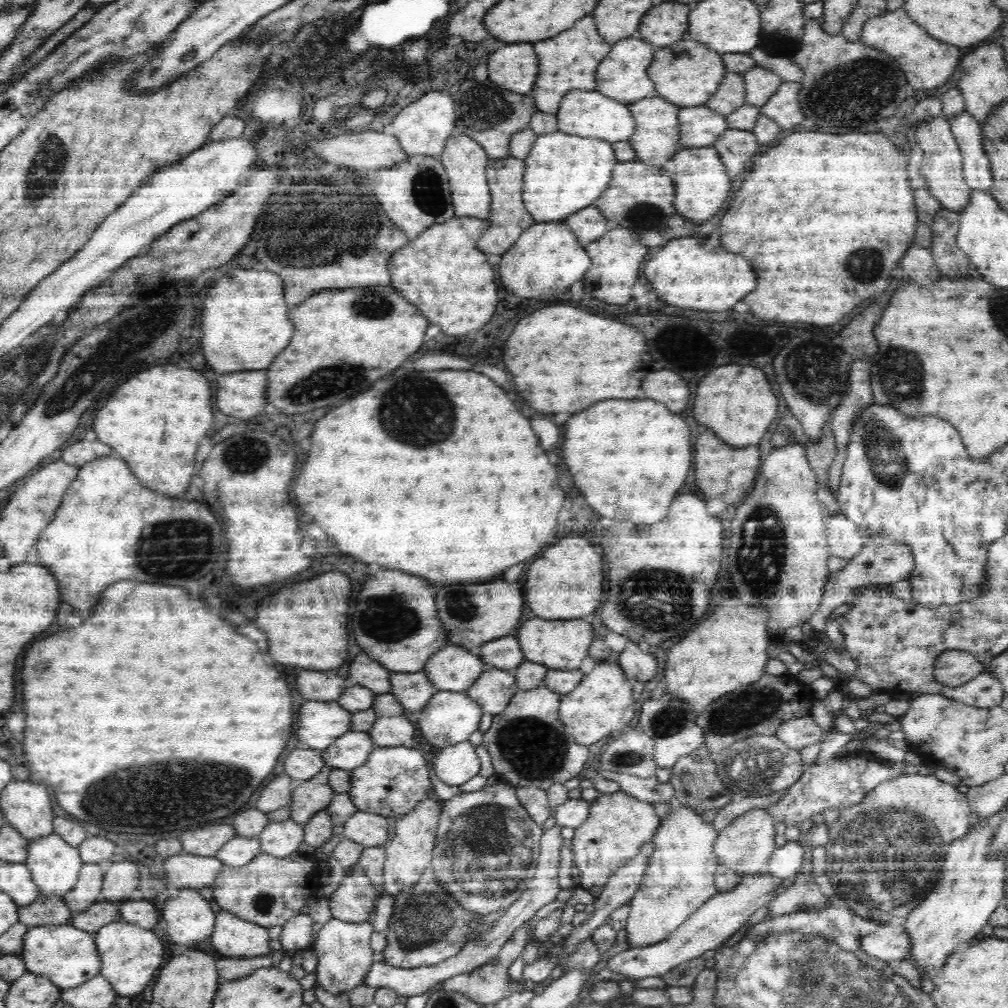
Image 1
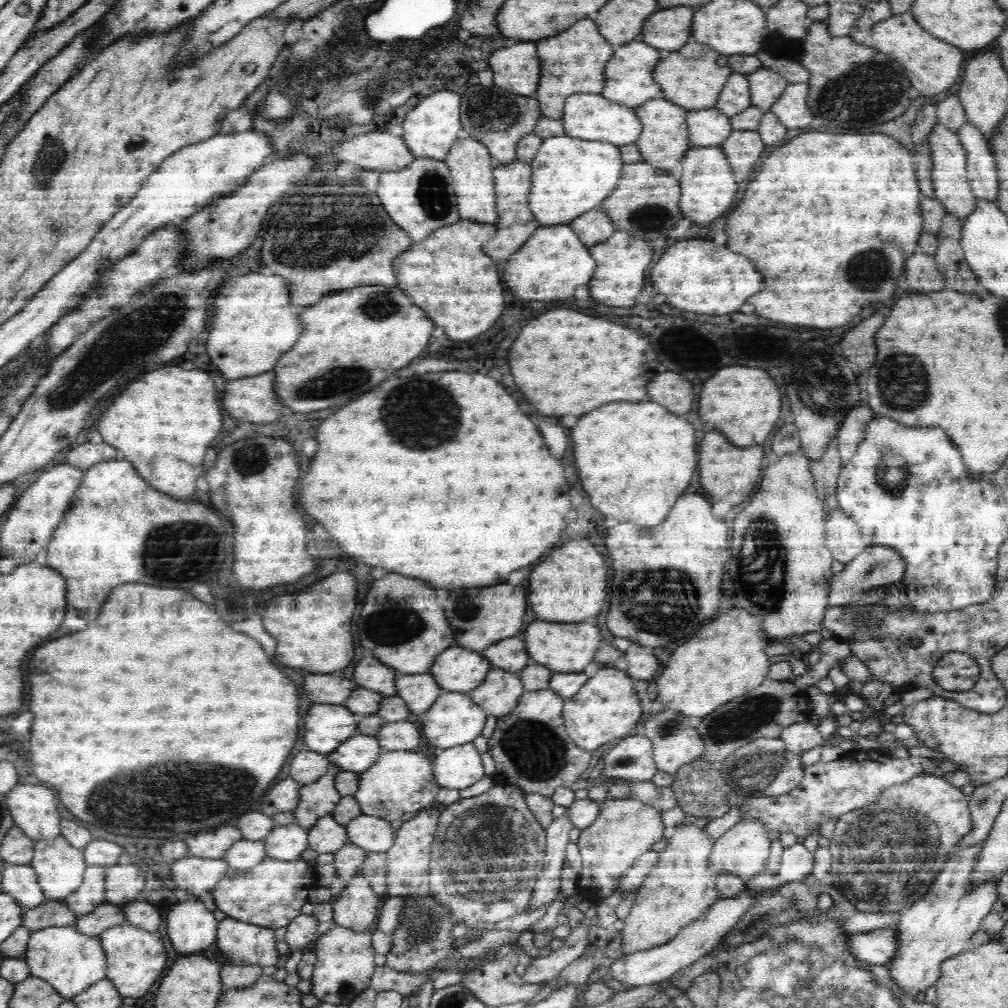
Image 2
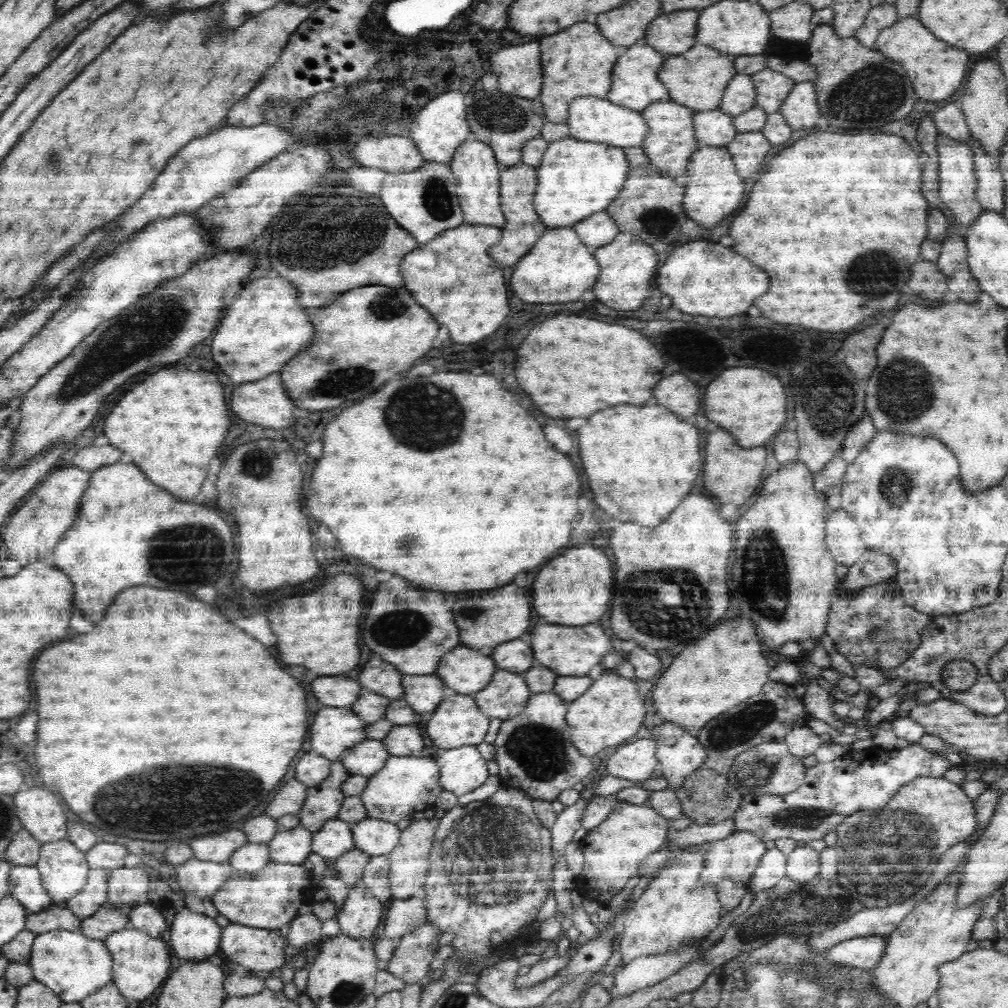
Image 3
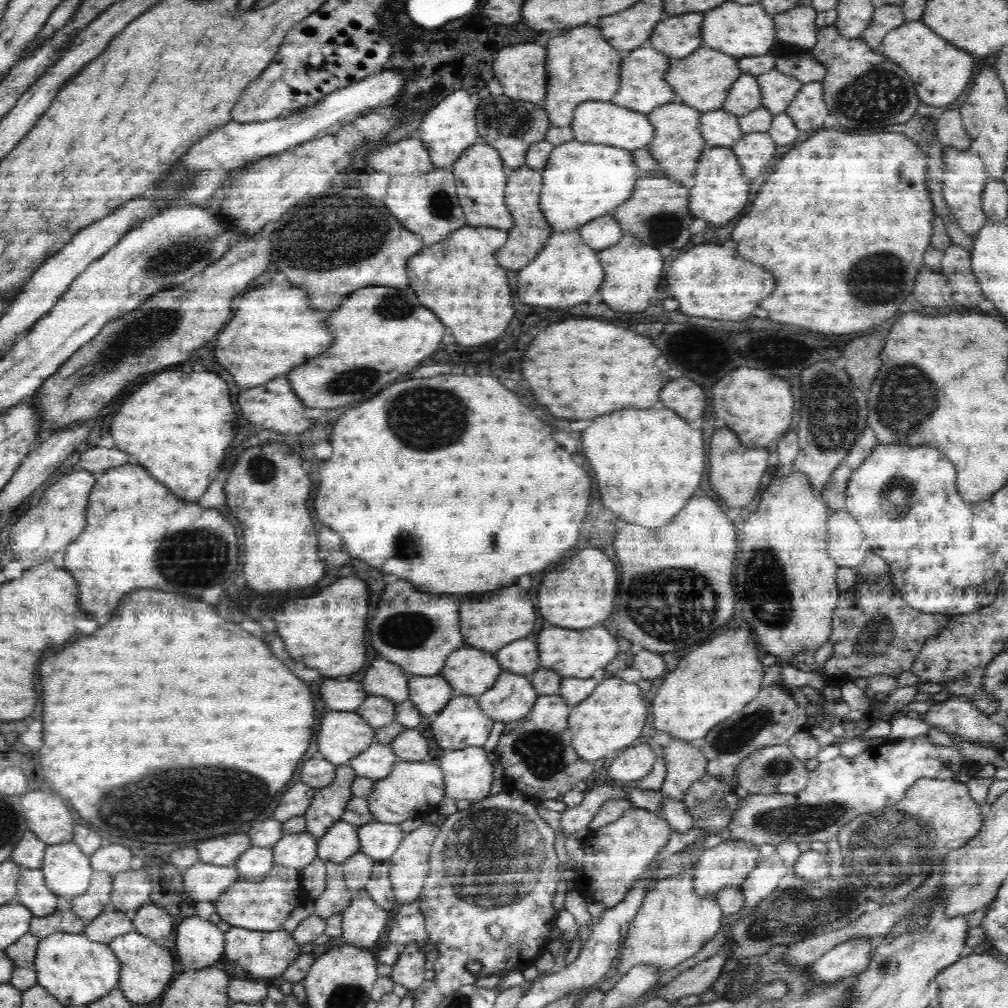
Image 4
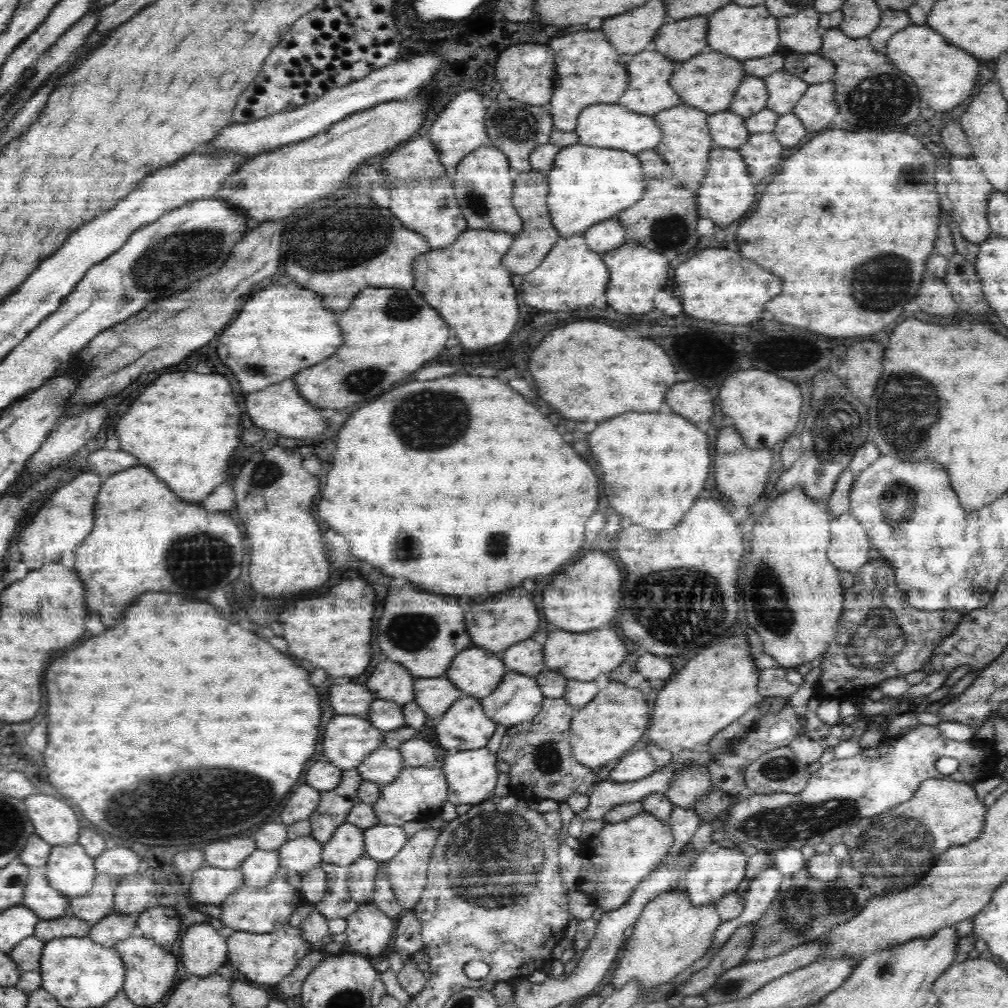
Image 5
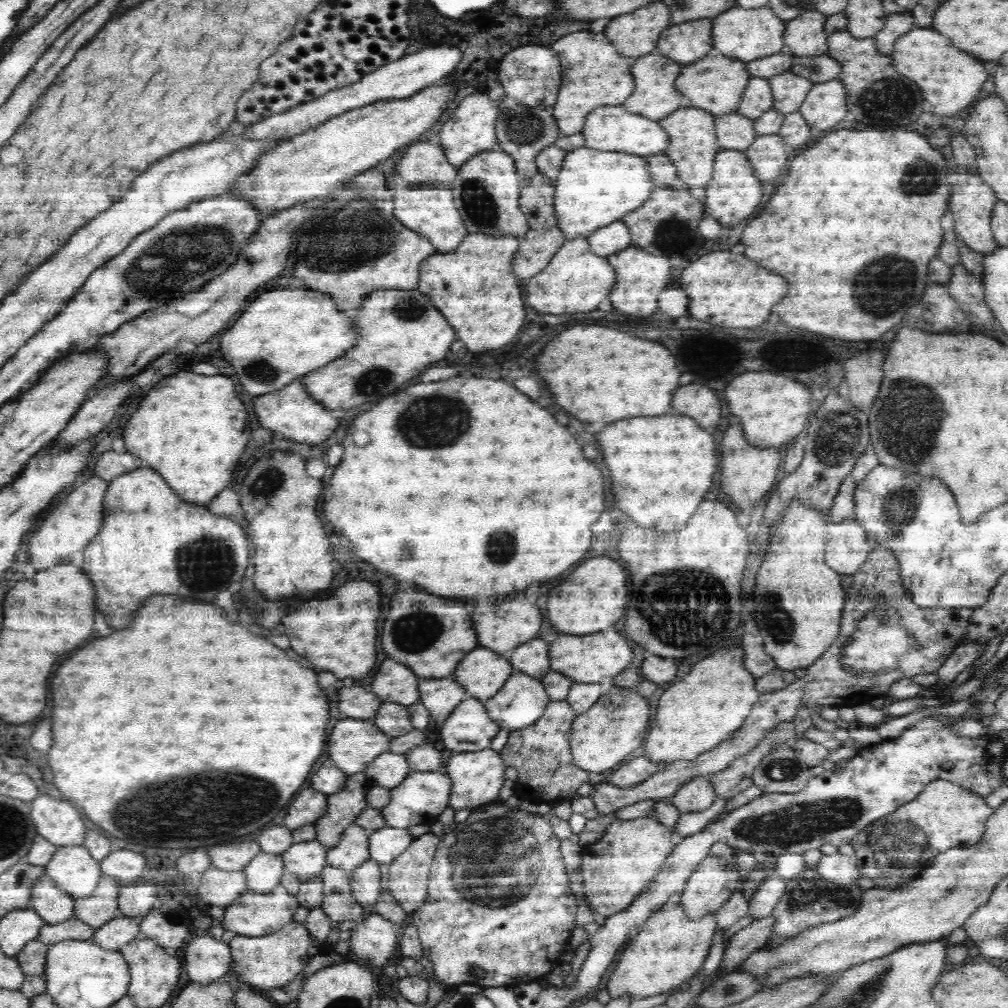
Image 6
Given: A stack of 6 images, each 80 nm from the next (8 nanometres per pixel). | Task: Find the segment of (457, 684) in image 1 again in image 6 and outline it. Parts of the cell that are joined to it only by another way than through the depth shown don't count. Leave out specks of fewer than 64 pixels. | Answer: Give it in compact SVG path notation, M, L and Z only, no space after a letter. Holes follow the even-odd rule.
M477 646L465 656L451 677L466 688L468 697L481 701L492 698L504 686L505 679L514 673L508 656L489 648Z

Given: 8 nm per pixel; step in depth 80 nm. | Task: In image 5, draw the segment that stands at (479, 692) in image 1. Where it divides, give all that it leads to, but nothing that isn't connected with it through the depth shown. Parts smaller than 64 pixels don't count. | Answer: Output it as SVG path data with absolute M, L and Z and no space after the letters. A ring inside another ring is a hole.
M509 671L492 694L480 699L484 712L495 723L510 727L540 714L544 693L533 677Z

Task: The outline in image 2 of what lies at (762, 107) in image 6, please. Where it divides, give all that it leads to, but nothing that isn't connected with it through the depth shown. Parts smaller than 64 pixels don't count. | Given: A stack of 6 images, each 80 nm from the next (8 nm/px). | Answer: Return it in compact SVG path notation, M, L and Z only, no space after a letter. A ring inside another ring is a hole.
M732 73L724 83L724 88L721 90L714 108L718 109L722 114L731 117L752 105L752 101L749 100L746 75Z

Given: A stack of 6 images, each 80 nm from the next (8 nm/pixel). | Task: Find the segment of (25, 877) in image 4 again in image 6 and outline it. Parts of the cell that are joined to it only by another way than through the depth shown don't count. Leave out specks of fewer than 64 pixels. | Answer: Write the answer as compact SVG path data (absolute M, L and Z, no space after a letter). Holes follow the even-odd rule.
M46 874L33 882L29 890L29 906L46 923L60 923L75 918L74 897L56 887L56 883Z

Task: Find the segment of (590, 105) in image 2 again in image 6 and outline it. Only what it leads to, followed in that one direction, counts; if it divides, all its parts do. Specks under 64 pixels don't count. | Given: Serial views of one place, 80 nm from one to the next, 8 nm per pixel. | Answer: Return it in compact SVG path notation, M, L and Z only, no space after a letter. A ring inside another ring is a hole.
M624 105L593 107L585 115L584 124L581 133L584 135L586 147L592 147L594 150L620 151L644 157L652 154L664 155L665 147L668 146L668 133L658 121L644 115L632 114Z

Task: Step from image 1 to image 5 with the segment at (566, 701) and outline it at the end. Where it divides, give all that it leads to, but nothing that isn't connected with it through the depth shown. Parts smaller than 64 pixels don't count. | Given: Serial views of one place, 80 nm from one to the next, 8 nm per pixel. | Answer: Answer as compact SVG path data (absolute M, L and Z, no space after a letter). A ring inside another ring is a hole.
M610 680L607 687L600 689L586 706L575 710L569 739L576 760L594 770L598 766L604 767L608 762L622 758L628 750L636 746L650 722L649 707L645 699L646 695L637 688Z

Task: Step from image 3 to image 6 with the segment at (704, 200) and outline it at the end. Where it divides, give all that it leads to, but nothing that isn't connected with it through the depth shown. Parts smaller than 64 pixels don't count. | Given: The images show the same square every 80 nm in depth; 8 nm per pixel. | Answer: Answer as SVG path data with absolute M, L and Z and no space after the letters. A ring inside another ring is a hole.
M720 148L713 159L712 178L705 187L704 212L726 226L740 224L744 218L750 218L756 212L758 204L762 202L763 185L764 183L753 172L752 165L743 151Z

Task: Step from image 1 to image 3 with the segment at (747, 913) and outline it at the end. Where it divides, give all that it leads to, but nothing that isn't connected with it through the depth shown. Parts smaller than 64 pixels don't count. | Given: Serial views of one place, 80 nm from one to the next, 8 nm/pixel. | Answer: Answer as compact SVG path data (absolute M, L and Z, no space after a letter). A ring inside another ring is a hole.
M705 939L692 945L685 945L680 953L671 951L662 955L638 956L630 964L617 967L613 974L615 983L609 991L611 1000L624 998L634 994L636 990L654 986L688 963L698 960L697 954L702 947L702 941Z

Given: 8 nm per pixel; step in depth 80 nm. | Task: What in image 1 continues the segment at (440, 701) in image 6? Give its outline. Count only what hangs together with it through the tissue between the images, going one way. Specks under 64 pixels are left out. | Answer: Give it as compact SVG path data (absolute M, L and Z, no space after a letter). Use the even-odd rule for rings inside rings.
M404 672L404 674L392 674L390 676L392 690L390 692L396 695L396 700L406 709L422 711L424 706L430 702L430 698L436 692L432 681L428 679L426 673Z

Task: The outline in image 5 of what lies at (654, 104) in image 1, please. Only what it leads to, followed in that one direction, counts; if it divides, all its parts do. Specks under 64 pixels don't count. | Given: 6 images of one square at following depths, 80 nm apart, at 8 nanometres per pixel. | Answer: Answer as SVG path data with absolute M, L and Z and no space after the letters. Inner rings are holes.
M680 104L669 107L668 110L660 110L652 118L661 132L661 140L654 146L654 150L668 163L671 179L677 183L700 183L708 170L708 154L716 148L708 132L708 114L693 106Z

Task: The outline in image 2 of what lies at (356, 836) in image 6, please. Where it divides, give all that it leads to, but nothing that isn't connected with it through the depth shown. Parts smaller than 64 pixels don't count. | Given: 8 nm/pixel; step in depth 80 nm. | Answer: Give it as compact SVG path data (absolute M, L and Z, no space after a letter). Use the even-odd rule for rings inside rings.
M331 815L321 816L308 830L309 848L318 854L336 854L350 843L346 827L334 821Z

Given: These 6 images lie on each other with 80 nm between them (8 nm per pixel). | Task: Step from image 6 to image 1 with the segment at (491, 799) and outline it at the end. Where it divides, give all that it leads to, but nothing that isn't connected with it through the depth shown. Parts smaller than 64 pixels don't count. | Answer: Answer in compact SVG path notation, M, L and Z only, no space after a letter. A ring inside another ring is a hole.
M470 741L446 746L436 752L435 775L448 786L460 786L480 774L476 747Z

